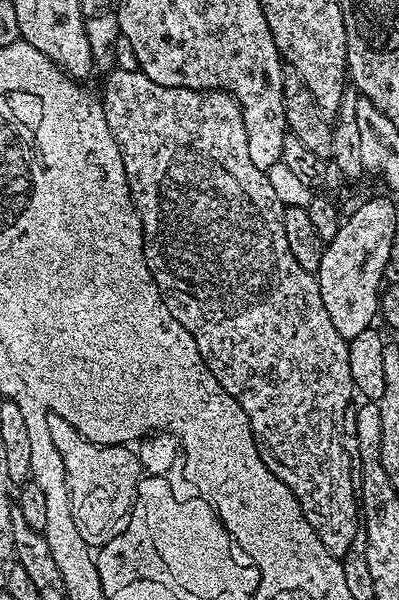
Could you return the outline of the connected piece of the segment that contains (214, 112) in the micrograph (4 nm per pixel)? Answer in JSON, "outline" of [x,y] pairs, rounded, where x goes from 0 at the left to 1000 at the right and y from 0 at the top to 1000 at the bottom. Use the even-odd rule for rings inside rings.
{"outline":[[[281,115],[268,138],[258,143],[253,168],[263,200],[273,207],[273,220],[283,220],[283,233],[293,233],[298,252],[313,273],[313,293],[323,307],[328,330],[338,337],[338,352],[353,367],[353,380],[363,397],[371,437],[398,463],[398,477],[409,477],[409,490],[419,490],[419,503],[429,503],[429,517],[479,543],[479,557],[499,563],[499,583],[509,583],[509,597],[529,603],[529,617],[559,630],[559,647],[576,663],[594,667],[614,687],[629,708],[629,718],[644,740],[644,753],[704,800],[734,820],[749,835],[764,867],[794,887],[805,907],[837,930],[857,932],[865,920],[895,902],[905,883],[905,850],[895,842],[895,803],[885,795],[885,770],[872,752],[860,747],[860,733],[850,722],[850,705],[860,702],[865,687],[882,675],[885,645],[875,627],[872,565],[835,547],[835,533],[825,533],[825,520],[815,520],[815,500],[805,500],[799,465],[787,455],[762,450],[734,430],[724,405],[714,397],[709,378],[712,342],[699,337],[684,312],[674,307],[667,288],[624,267],[624,233],[614,227],[614,200],[599,178],[599,168],[564,150],[479,150],[451,143],[416,143],[373,133],[356,117]]]}

